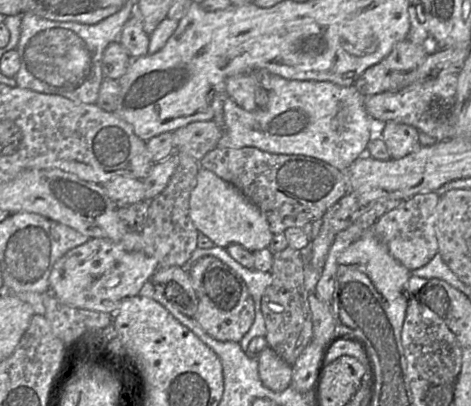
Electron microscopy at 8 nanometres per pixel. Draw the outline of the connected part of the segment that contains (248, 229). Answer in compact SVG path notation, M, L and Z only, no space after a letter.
M200 168L189 201L189 215L198 232L205 234L215 245L226 248L237 243L250 252L268 248L273 233L259 207L236 186L210 170Z

